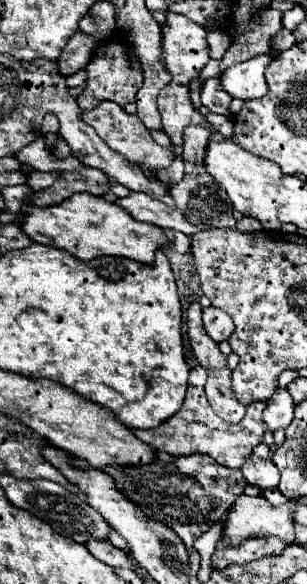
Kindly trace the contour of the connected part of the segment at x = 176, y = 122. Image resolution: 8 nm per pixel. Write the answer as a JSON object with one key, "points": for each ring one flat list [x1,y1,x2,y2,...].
{"points":[[163,88,159,92,159,114,167,128,183,128,183,124,199,124,213,132,205,116,195,110,189,100,189,88]]}

